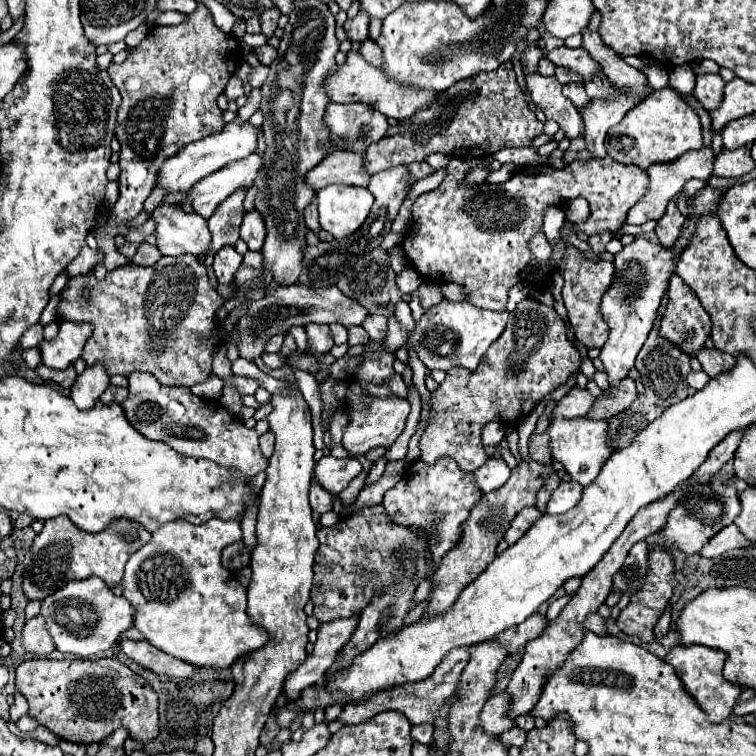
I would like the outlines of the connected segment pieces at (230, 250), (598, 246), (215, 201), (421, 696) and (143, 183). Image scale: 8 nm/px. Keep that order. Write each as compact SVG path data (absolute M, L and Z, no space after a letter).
M230 245L222 247L222 249L214 255L214 265L212 265L218 283L230 285L230 283L234 281L234 273L236 273L236 269L240 267L240 263L242 263L242 255L240 255L234 247L230 247Z
M600 233L600 235L590 235L588 243L594 249L594 253L600 253L600 251L604 251L604 247L610 239L612 239L612 233Z
M252 153L250 157L242 161L232 161L230 165L218 169L218 173L204 177L188 193L194 211L204 219L208 219L216 211L216 207L232 193L252 187L260 169L262 169L262 155Z
M470 647L466 649L452 649L438 665L438 669L434 669L434 673L426 679L426 681L416 681L410 685L400 685L388 691L380 691L378 695L374 695L370 701L362 701L362 703L350 703L344 707L342 715L338 717L338 721L342 721L344 725L356 725L356 723L364 723L370 717L382 713L382 711L400 711L408 717L410 723L430 723L434 725L434 721L438 719L438 711L442 707L442 703L446 699L450 699L454 695L454 687L458 685L460 673L464 671L466 663L470 659Z
M198 5L198 9L186 17L180 25L168 25L168 27L154 27L144 41L132 49L128 59L120 65L112 63L108 67L112 83L120 89L122 105L118 109L118 121L116 121L116 137L120 141L120 197L114 205L114 215L110 217L110 225L126 225L126 221L140 215L142 205L146 197L150 195L154 181L158 177L158 169L162 167L162 161L174 157L180 149L184 149L190 141L200 141L202 137L208 137L212 133L218 133L224 127L222 111L216 105L218 95L224 93L228 79L234 75L240 59L242 59L242 47L236 41L234 35L222 33L212 19L212 13L206 5Z

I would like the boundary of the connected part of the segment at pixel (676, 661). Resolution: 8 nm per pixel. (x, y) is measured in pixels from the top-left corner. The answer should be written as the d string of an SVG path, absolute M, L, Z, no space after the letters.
M678 645L666 655L664 661L670 663L676 669L684 687L696 699L696 703L708 713L710 721L722 723L732 713L732 707L734 707L738 695L742 693L742 689L738 685L732 685L730 681L726 681L722 677L722 667L724 667L724 661L726 661L726 653L714 651L714 649L702 647L702 645L690 645L690 647L688 645Z

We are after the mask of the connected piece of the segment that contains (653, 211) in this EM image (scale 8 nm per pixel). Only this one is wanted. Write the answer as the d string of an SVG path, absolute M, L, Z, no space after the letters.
M702 147L698 151L690 151L690 153L684 153L678 161L672 161L670 165L652 165L648 169L648 175L650 175L650 187L646 191L646 195L630 209L628 213L628 223L632 225L642 225L650 219L660 219L666 211L666 205L668 201L684 187L686 181L690 179L708 179L710 173L712 173L712 165L714 165L714 159L716 159L716 153L712 151L712 147Z

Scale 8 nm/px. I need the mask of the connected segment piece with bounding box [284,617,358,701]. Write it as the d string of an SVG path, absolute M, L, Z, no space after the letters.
M346 617L320 625L312 655L308 655L306 661L286 679L284 693L290 701L298 699L302 689L306 689L308 685L324 681L326 671L332 667L336 655L342 651L346 641L350 641L356 625L358 617Z

